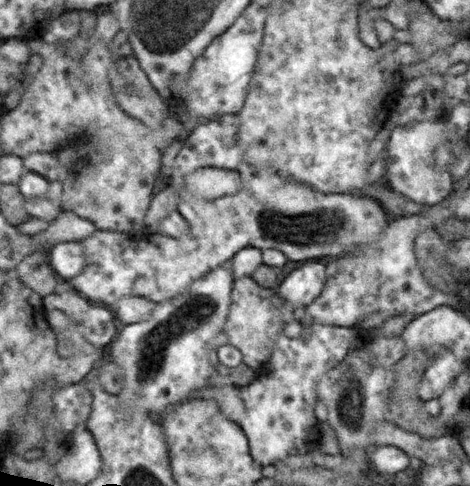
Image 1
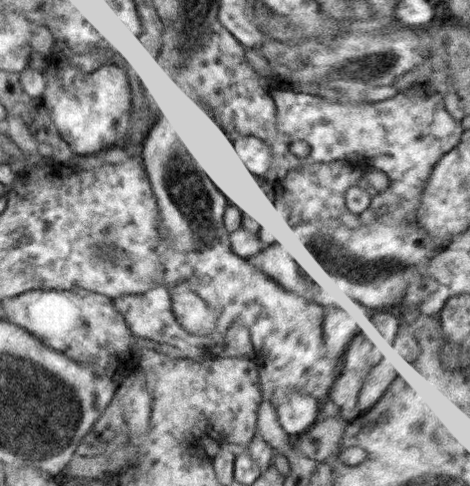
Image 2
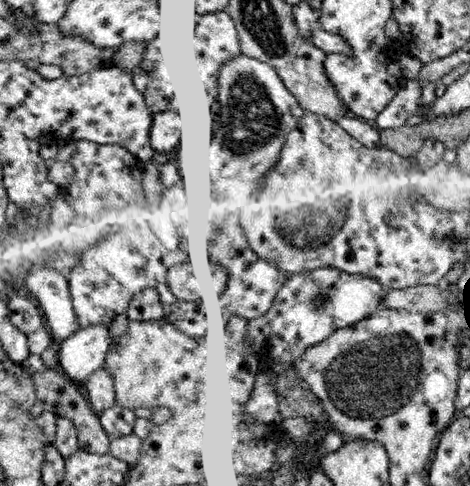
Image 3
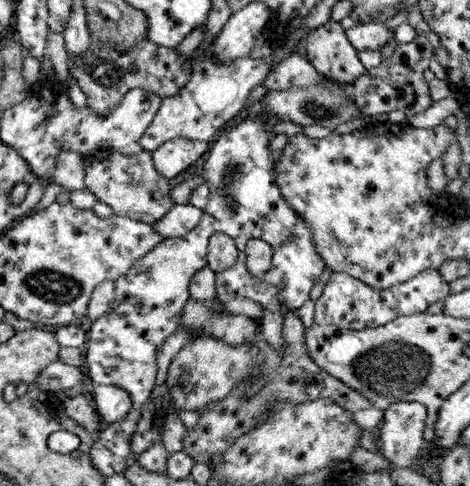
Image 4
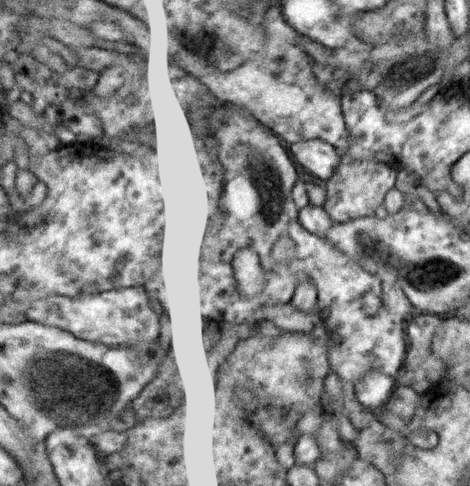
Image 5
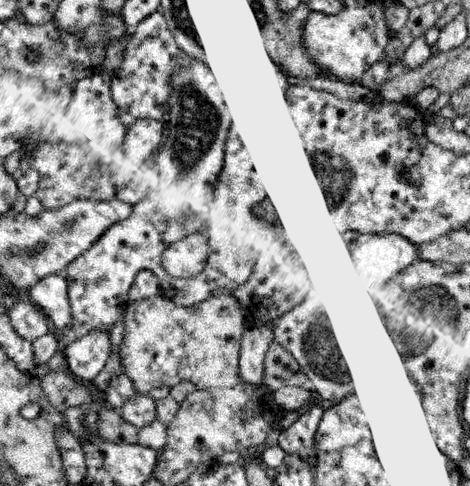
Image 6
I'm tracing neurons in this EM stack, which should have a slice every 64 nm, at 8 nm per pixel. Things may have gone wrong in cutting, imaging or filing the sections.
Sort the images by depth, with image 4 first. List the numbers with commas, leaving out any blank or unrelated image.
4, 5, 1, 2, 6, 3

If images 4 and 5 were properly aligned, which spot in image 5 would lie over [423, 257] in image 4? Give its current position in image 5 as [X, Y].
[37, 269]

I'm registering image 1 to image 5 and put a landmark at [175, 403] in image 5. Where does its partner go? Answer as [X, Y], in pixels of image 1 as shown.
[120, 97]

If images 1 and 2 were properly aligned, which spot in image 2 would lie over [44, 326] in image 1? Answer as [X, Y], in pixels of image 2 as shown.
[383, 401]

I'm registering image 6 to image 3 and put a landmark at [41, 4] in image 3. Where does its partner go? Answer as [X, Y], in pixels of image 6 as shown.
[27, 13]

